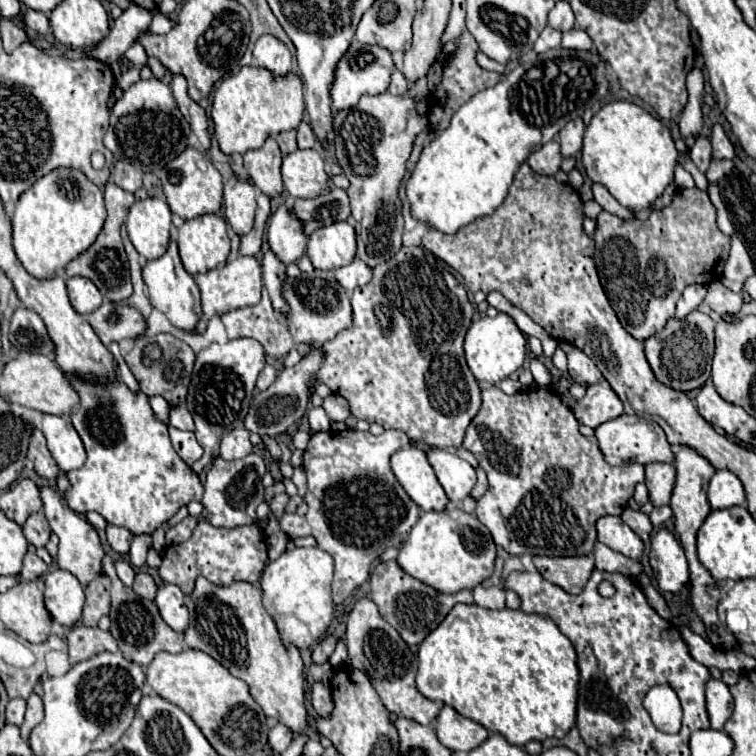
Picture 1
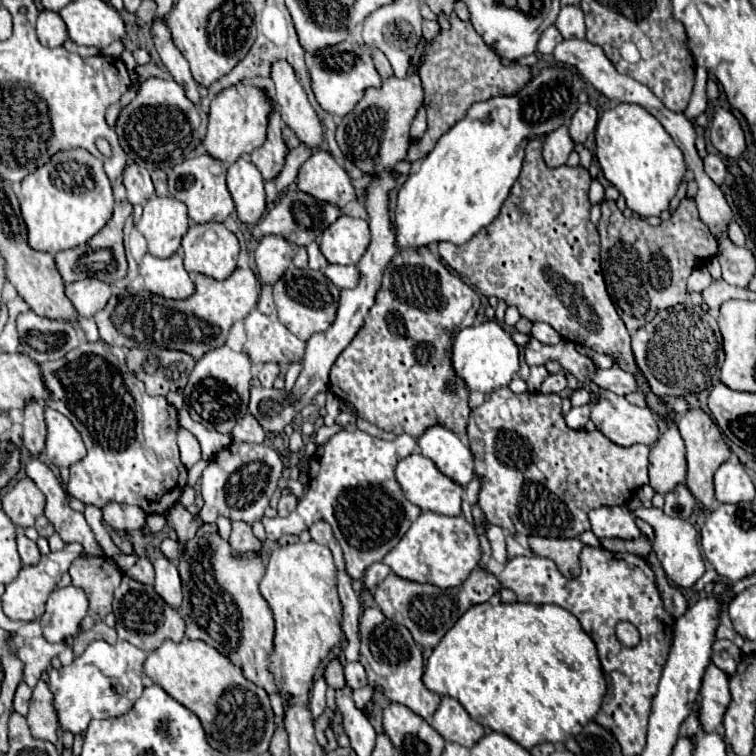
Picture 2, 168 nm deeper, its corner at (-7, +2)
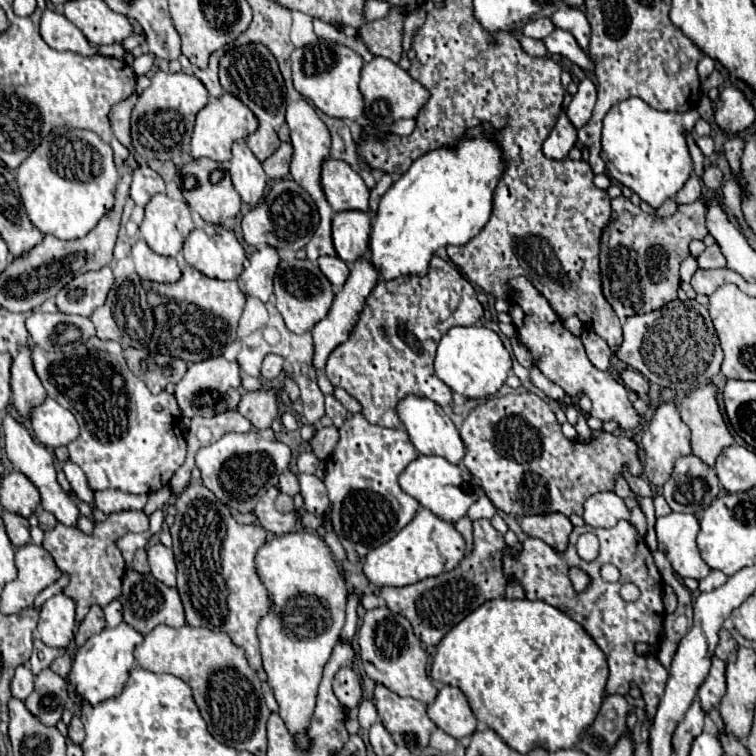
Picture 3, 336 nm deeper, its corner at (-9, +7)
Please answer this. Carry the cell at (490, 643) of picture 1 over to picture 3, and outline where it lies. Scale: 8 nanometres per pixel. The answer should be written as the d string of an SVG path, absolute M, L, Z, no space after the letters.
M494 598L490 602L484 602L478 610L474 610L472 614L468 614L460 624L456 624L436 646L436 656L432 662L432 670L430 670L432 680L448 684L448 686L456 686L464 692L464 696L468 698L468 704L474 712L474 716L480 722L486 722L510 748L528 754L532 748L536 746L544 746L546 750L560 750L560 748L572 748L578 744L582 732L594 722L600 706L602 706L602 698L604 698L604 686L606 686L606 678L608 678L608 662L606 662L606 654L602 654L600 646L590 638L590 634L586 634L586 630L582 630L582 626L578 622L574 622L566 612L542 602L542 600L506 600L506 598Z

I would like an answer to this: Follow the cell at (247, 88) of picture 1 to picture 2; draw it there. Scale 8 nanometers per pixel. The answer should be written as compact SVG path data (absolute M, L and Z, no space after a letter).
M240 83L224 89L210 103L208 127L202 139L206 153L222 163L234 163L242 153L250 153L252 149L260 147L266 135L268 111L270 111L270 101L266 99L260 87Z

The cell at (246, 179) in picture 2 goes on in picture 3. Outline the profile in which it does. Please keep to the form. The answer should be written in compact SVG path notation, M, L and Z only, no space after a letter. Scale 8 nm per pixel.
M244 140L232 146L232 154L234 154L230 160L232 184L240 194L242 202L246 202L248 206L256 206L264 194L268 180L262 162L252 154L252 150L246 146Z

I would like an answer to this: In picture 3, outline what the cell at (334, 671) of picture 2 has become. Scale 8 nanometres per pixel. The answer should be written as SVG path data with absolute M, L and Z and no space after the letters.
M352 668L338 670L338 674L334 676L334 694L340 700L340 704L348 706L350 710L354 710L360 704L362 688L360 688L360 680Z

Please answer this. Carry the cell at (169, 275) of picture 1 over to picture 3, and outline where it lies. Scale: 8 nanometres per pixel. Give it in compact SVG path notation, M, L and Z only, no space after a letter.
M138 240L132 246L132 258L136 264L136 272L142 280L178 282L178 278L182 276L182 270L174 258L156 254L144 240Z

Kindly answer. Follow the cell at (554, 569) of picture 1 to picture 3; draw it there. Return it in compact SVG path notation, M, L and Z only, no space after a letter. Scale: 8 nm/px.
M546 514L546 516L524 516L520 518L520 526L524 534L532 538L542 538L548 546L562 552L568 546L568 536L572 532L572 524L562 514Z

